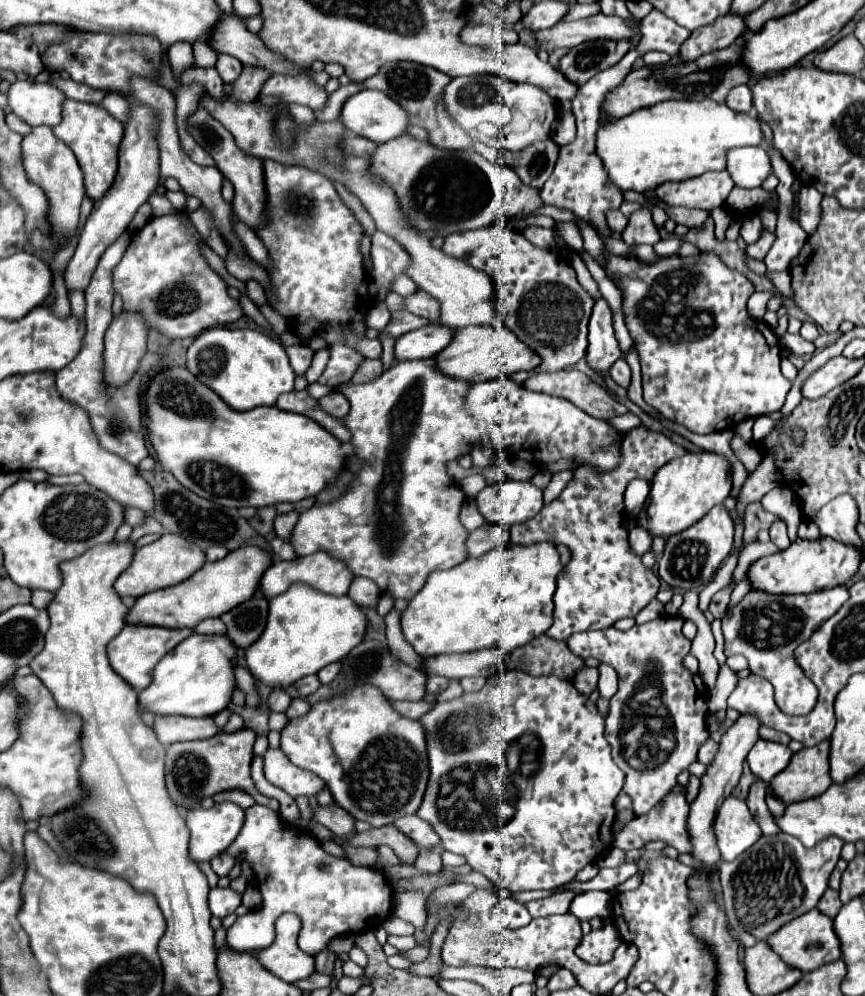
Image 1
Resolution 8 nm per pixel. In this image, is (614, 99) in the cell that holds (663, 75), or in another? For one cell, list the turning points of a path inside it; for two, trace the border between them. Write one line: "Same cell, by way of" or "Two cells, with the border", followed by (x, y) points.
Same cell, by way of (647, 91), (615, 100)

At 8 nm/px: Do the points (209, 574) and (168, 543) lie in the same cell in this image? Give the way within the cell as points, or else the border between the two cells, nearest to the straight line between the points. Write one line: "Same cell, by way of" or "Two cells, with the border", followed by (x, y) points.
Two cells, with the border (136, 599), (149, 592), (181, 584), (181, 582), (192, 578), (193, 574), (197, 570), (201, 570), (207, 561)

